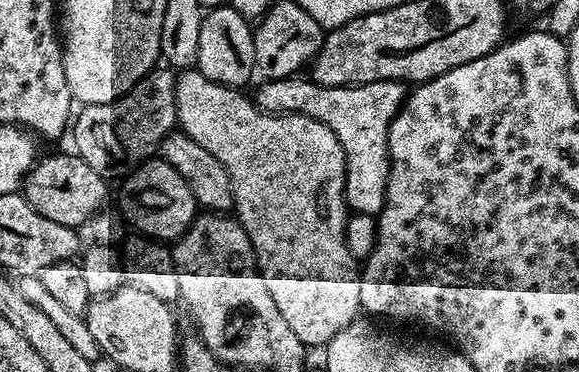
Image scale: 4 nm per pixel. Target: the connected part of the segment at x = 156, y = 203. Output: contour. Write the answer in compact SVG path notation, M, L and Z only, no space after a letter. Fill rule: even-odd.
M152 157L139 164L130 175L122 180L123 196L119 203L127 207L123 215L132 223L134 230L156 241L174 241L184 235L197 214L197 204L191 187L162 157Z

